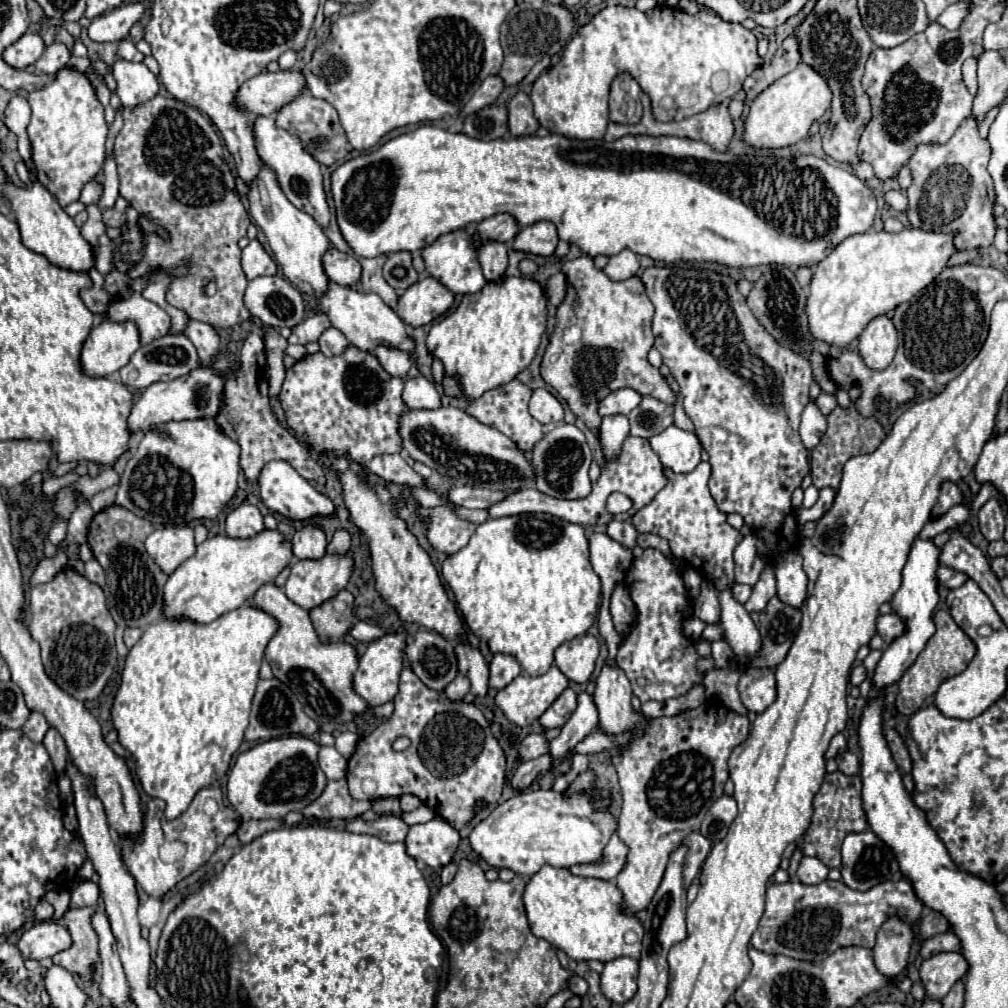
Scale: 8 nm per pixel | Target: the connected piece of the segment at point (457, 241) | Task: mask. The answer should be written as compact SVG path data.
M453 230L439 236L435 244L429 244L427 248L421 250L421 256L425 260L427 274L445 284L453 294L475 294L487 282L477 260L477 250L471 246L471 234L467 230Z

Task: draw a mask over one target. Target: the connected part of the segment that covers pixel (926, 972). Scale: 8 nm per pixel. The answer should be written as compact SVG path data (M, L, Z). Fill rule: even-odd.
M941 952L923 962L919 974L929 998L941 1000L951 986L969 972L969 964L961 952Z

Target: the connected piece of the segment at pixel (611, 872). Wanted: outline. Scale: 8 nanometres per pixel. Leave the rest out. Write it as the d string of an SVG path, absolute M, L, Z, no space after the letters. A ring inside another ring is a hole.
M613 836L609 840L609 846L605 848L601 862L573 866L573 868L569 868L569 872L577 874L577 876L593 876L593 878L601 878L601 880L615 880L615 876L625 866L625 858L627 858L627 846L619 840L619 836Z

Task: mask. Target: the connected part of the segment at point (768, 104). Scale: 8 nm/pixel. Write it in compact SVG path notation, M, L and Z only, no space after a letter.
M805 62L763 90L749 108L743 122L743 142L753 148L785 148L803 140L815 120L819 120L831 104L827 82Z

